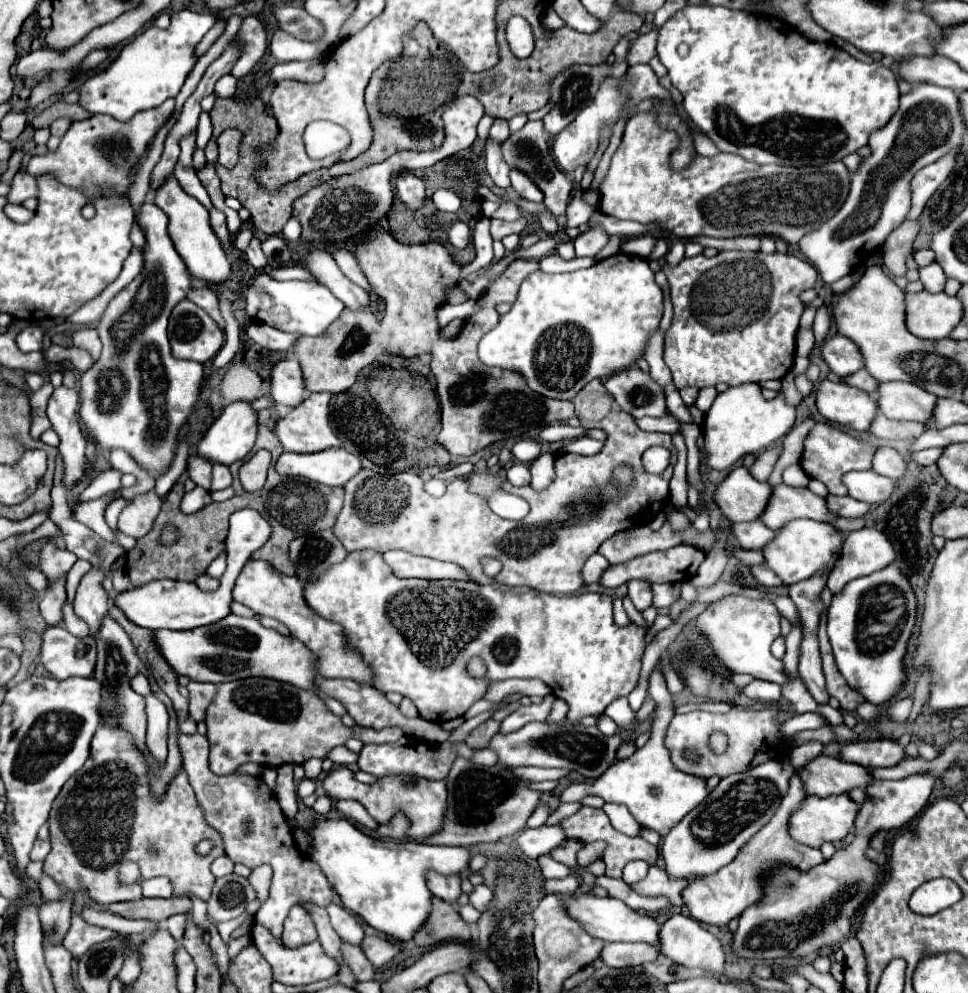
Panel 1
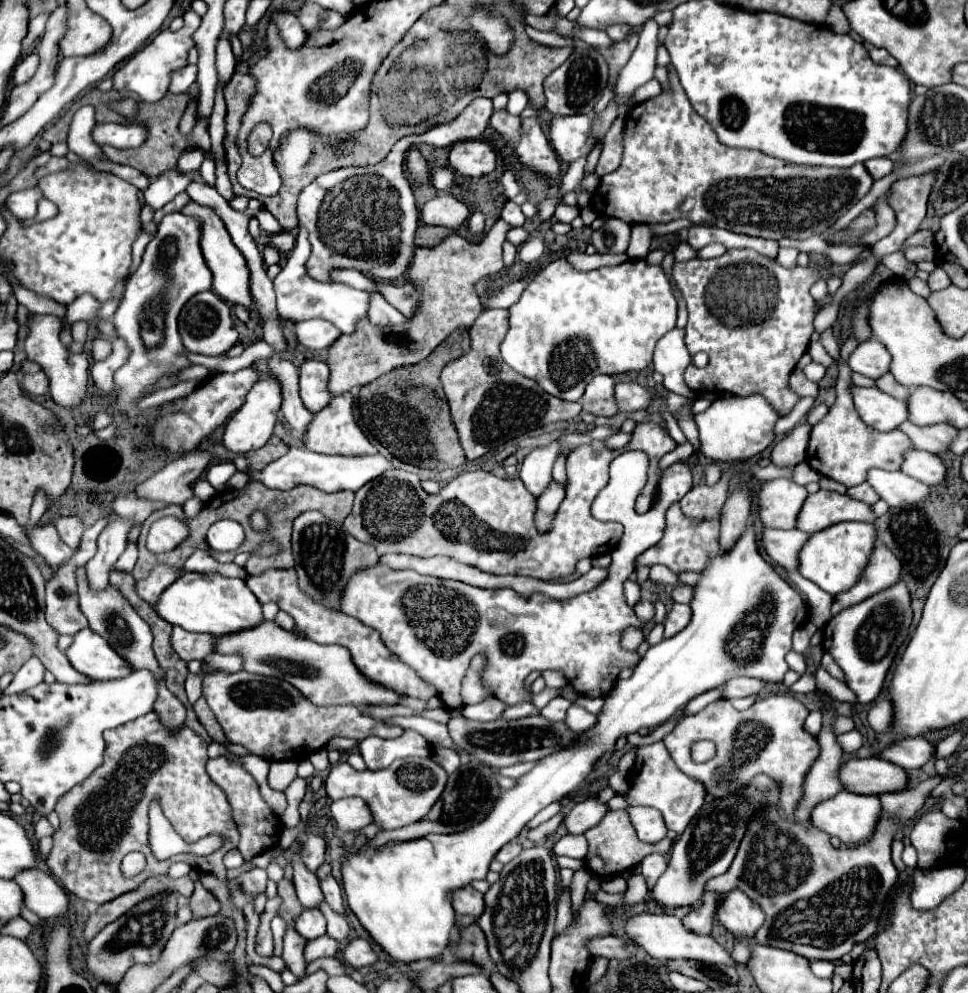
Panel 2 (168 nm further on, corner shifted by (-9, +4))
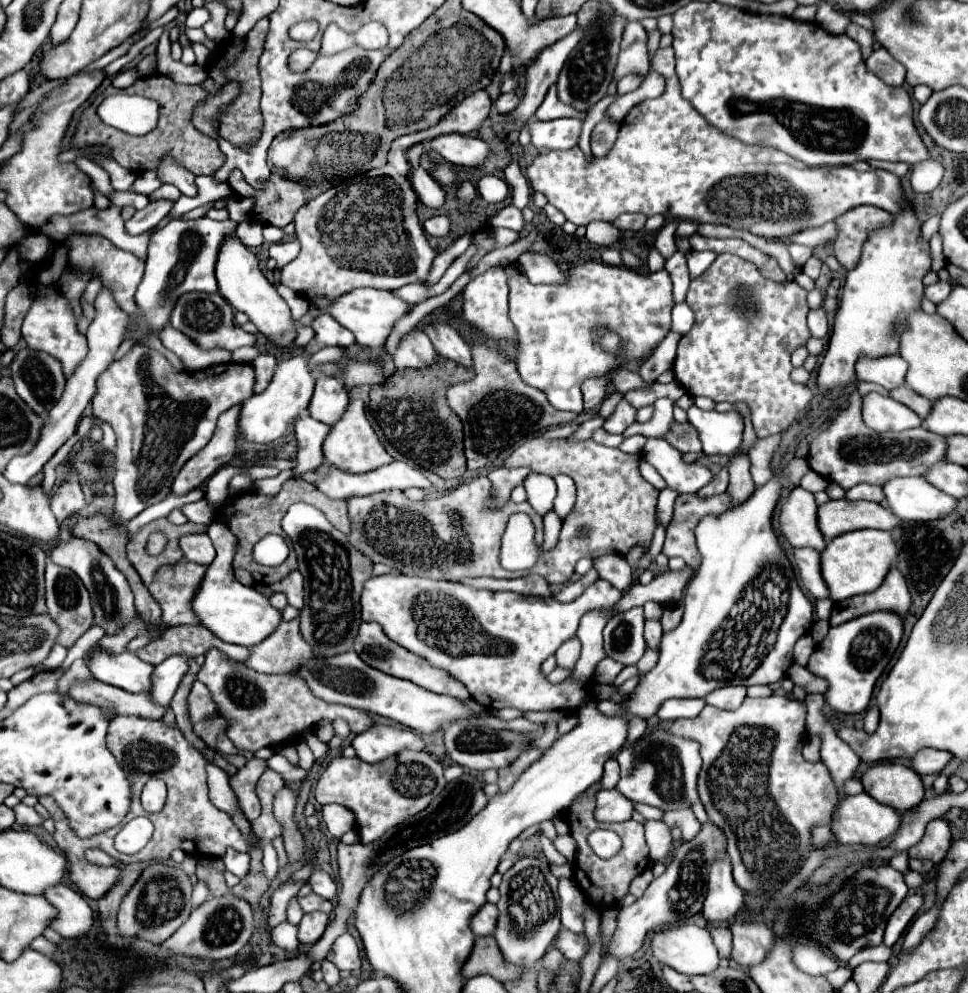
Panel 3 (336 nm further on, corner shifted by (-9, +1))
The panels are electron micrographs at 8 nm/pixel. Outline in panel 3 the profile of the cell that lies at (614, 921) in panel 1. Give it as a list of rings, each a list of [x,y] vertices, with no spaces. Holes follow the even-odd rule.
[[[673,925],[667,931],[653,933],[651,945],[653,945],[653,955],[657,957],[657,961],[673,967],[675,971],[683,975],[705,975],[705,973],[713,973],[719,967],[719,953],[707,929],[699,925]]]

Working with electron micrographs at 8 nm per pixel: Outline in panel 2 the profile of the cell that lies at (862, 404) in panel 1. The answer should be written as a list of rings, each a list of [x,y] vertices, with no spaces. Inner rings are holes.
[[[851,386],[855,410],[867,426],[873,426],[879,432],[895,430],[901,422],[907,420],[907,406],[903,400],[897,400],[875,386],[859,388]]]

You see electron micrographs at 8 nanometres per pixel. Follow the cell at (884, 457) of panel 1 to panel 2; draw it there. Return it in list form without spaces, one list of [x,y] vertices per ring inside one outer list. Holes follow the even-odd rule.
[[[909,448],[903,454],[903,462],[901,462],[901,472],[909,474],[911,478],[917,478],[921,482],[925,482],[927,486],[939,484],[945,480],[945,466],[939,460],[939,456],[925,452],[925,450],[917,450],[917,448]]]

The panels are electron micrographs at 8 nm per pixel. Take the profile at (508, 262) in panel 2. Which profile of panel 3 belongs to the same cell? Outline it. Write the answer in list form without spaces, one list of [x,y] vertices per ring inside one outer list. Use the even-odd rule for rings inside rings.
[[[597,261],[579,263],[575,269],[575,283],[569,285],[533,285],[527,283],[527,277],[519,269],[519,265],[507,267],[509,273],[509,317],[517,327],[519,333],[519,347],[517,347],[517,371],[521,379],[541,389],[549,403],[555,409],[561,411],[573,411],[583,413],[583,397],[581,397],[581,383],[591,377],[607,375],[619,361],[601,351],[595,343],[595,327],[607,327],[615,331],[623,345],[625,345],[625,361],[641,359],[649,355],[661,339],[671,329],[671,309],[673,309],[673,295],[671,295],[671,277],[665,269],[651,273],[651,275],[639,275],[637,271],[631,271],[627,267],[613,267]]]

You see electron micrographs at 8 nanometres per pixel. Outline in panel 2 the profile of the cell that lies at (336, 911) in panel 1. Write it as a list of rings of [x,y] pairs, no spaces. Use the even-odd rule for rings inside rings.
[[[333,876],[321,880],[321,890],[323,890],[323,896],[325,896],[325,902],[339,914],[345,914],[345,904],[343,904],[343,894],[341,894],[341,888],[339,884],[335,882]]]

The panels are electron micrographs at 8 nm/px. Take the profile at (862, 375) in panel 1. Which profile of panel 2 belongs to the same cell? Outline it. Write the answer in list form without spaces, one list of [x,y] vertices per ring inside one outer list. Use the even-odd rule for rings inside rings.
[[[889,372],[883,374],[883,378],[877,378],[877,380],[875,380],[875,386],[877,386],[879,390],[883,390],[885,394],[897,398],[897,400],[907,400],[907,396],[909,396],[909,390],[907,390],[905,386],[897,384],[897,380],[895,380]]]

